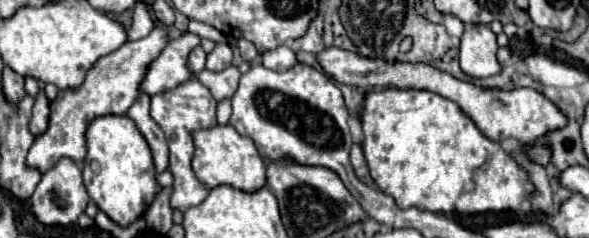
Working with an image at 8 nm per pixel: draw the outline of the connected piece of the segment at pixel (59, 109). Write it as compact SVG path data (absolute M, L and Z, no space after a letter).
M158 25L150 31L148 37L138 41L124 43L118 51L112 51L110 55L102 57L86 75L86 81L76 91L60 91L58 97L50 103L50 125L48 129L36 137L34 145L28 151L26 163L30 167L40 169L46 173L50 167L56 165L58 159L70 157L74 161L84 161L86 157L86 127L92 119L100 115L124 115L132 103L138 99L142 79L146 77L146 71L150 63L160 55L160 51L168 43L168 31L164 25Z

